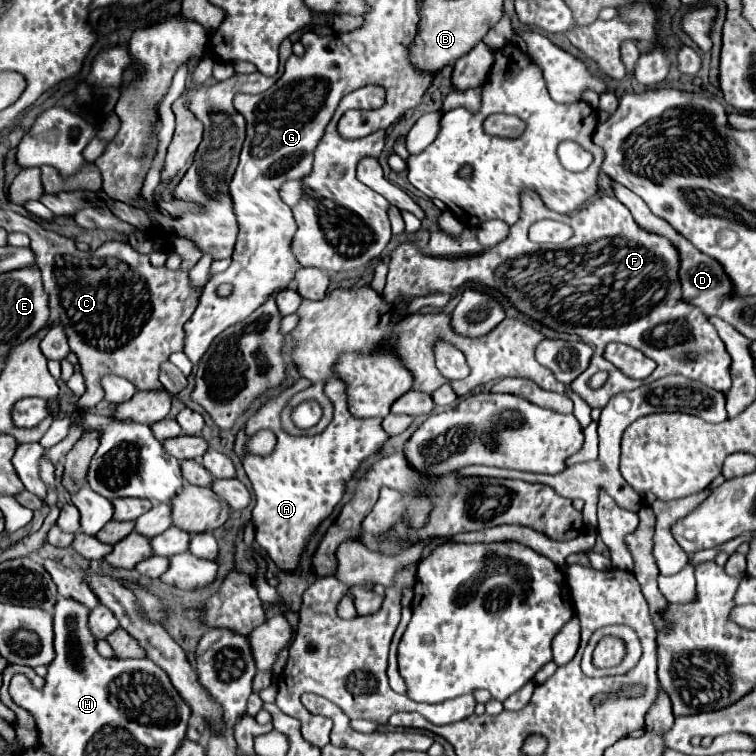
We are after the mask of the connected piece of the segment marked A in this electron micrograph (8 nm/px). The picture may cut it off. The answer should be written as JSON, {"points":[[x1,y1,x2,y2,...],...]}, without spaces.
{"points":[[299,379,293,387,283,391,277,399,267,401,255,415,249,417,245,433,255,435,261,429,271,429,277,435,277,445,271,455,245,455,243,467,253,483,255,507,253,507,253,527,255,541,279,567,291,571,299,563,299,555,315,531,315,527,333,511,345,493,345,483,351,479,359,463,387,441,387,433,381,429,381,419,355,419,347,409,345,383,331,379,325,383,325,395,329,395,335,415,327,429,313,437,293,437,281,429,279,415,289,399,307,389,311,383]]}

